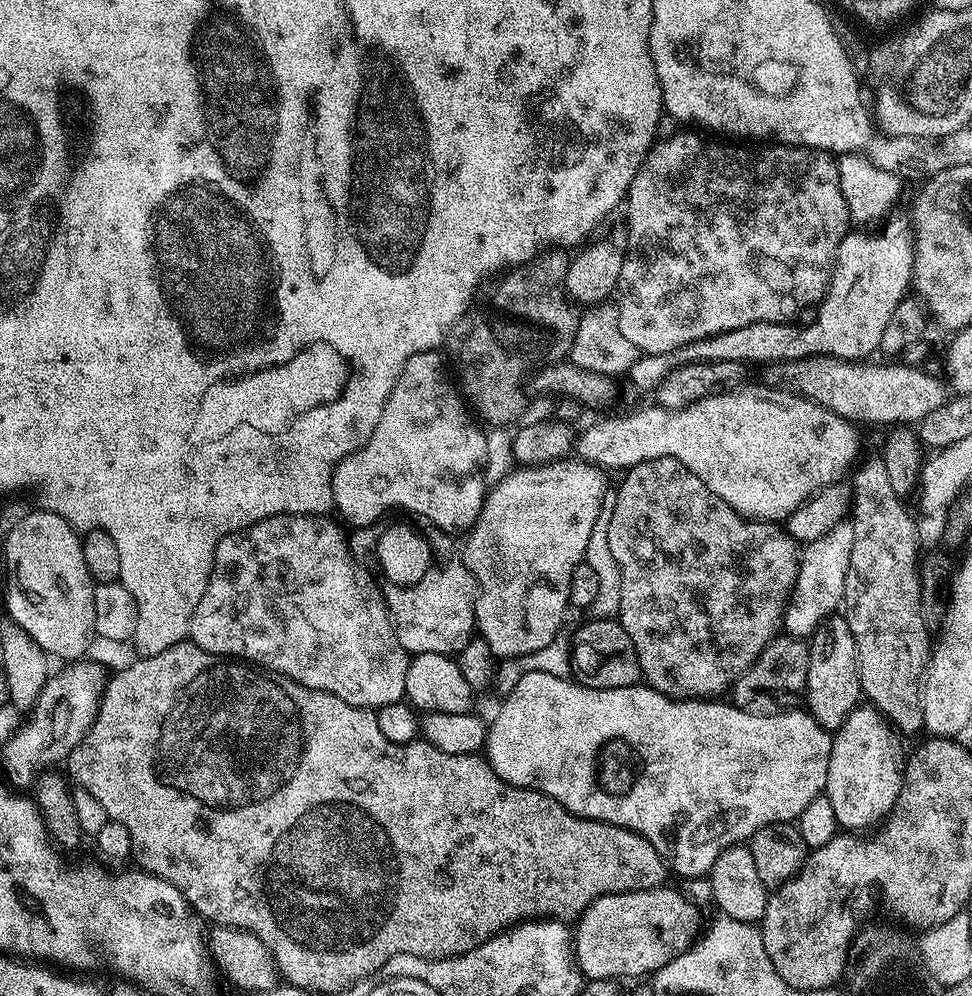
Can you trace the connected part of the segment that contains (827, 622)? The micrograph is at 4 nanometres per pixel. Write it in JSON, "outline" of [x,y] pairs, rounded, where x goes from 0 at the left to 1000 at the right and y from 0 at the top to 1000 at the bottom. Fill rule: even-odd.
{"outline":[[[867,617],[851,618],[835,634],[831,649],[831,672],[829,673],[829,689],[826,702],[829,713],[846,728],[849,733],[864,731],[869,720],[882,710],[886,702],[885,682],[881,672],[881,653],[876,641],[874,631]],[[831,703],[831,707],[830,707]]]}

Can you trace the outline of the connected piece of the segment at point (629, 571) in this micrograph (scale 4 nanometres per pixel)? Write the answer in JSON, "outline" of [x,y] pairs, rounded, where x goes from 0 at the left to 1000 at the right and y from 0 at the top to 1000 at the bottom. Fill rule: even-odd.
{"outline":[[[688,458],[666,462],[653,466],[641,475],[642,483],[638,491],[632,495],[632,512],[628,516],[626,543],[628,556],[632,556],[632,564],[638,569],[638,628],[648,637],[648,645],[652,645],[652,657],[656,657],[658,678],[662,686],[668,691],[677,693],[682,699],[690,699],[693,703],[731,703],[741,701],[752,692],[757,682],[772,670],[784,657],[784,653],[799,638],[807,620],[807,609],[819,586],[821,569],[821,546],[811,537],[806,529],[794,524],[772,522],[760,518],[751,507],[726,489],[718,479]]]}

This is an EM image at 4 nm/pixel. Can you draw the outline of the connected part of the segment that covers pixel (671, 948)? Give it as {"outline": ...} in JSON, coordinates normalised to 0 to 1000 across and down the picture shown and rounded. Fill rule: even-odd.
{"outline":[[[687,891],[620,900],[598,918],[591,928],[591,955],[593,967],[605,984],[633,984],[643,982],[642,980],[666,981],[711,951],[722,936],[720,916],[702,897]]]}

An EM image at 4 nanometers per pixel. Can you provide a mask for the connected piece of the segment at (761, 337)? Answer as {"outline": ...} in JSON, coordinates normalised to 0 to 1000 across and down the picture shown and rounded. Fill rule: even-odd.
{"outline":[[[874,231],[866,239],[860,252],[860,261],[856,265],[856,275],[852,278],[852,289],[848,293],[848,300],[840,309],[840,322],[826,326],[818,333],[814,324],[789,325],[780,323],[772,327],[763,327],[759,331],[747,331],[743,335],[735,335],[722,339],[713,345],[694,349],[681,355],[659,356],[658,361],[652,363],[651,369],[645,374],[645,381],[650,381],[658,390],[673,392],[683,379],[684,374],[703,365],[716,365],[717,363],[755,363],[760,366],[782,365],[788,367],[805,361],[826,361],[833,357],[857,357],[863,361],[888,362],[898,352],[905,348],[907,331],[912,331],[912,323],[916,323],[916,315],[931,300],[938,282],[938,242],[917,241],[914,237],[892,237],[892,232]]]}

